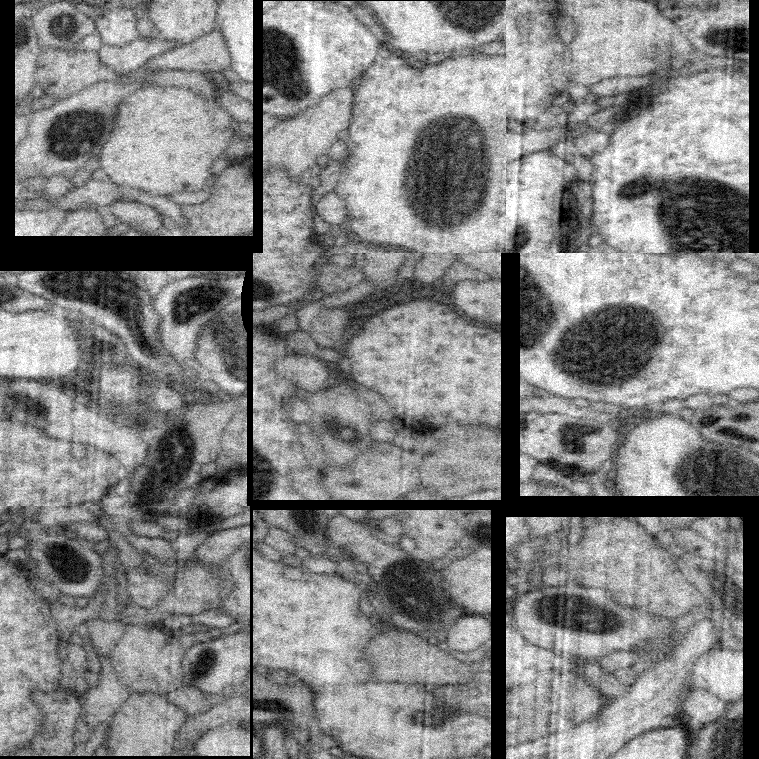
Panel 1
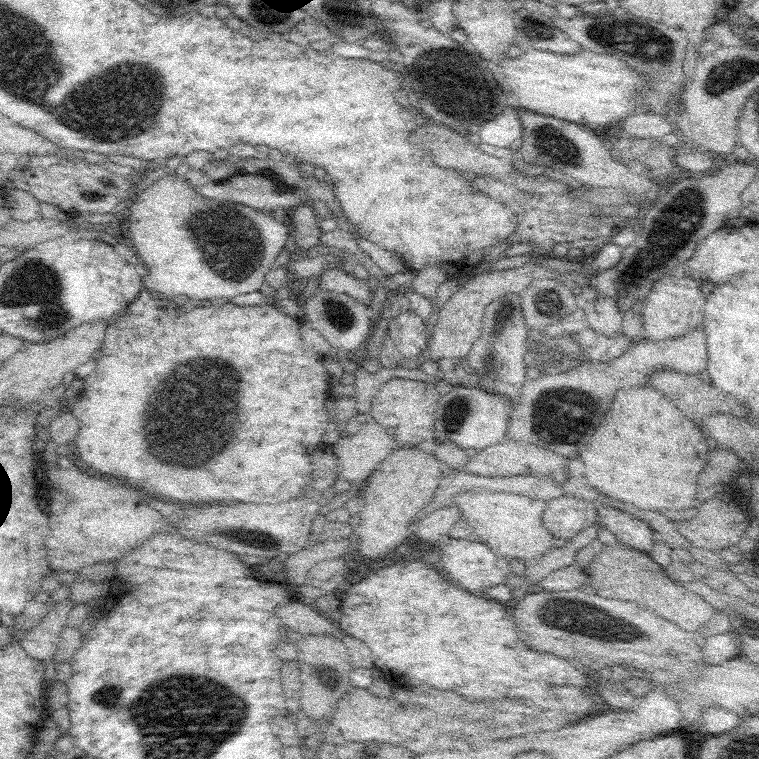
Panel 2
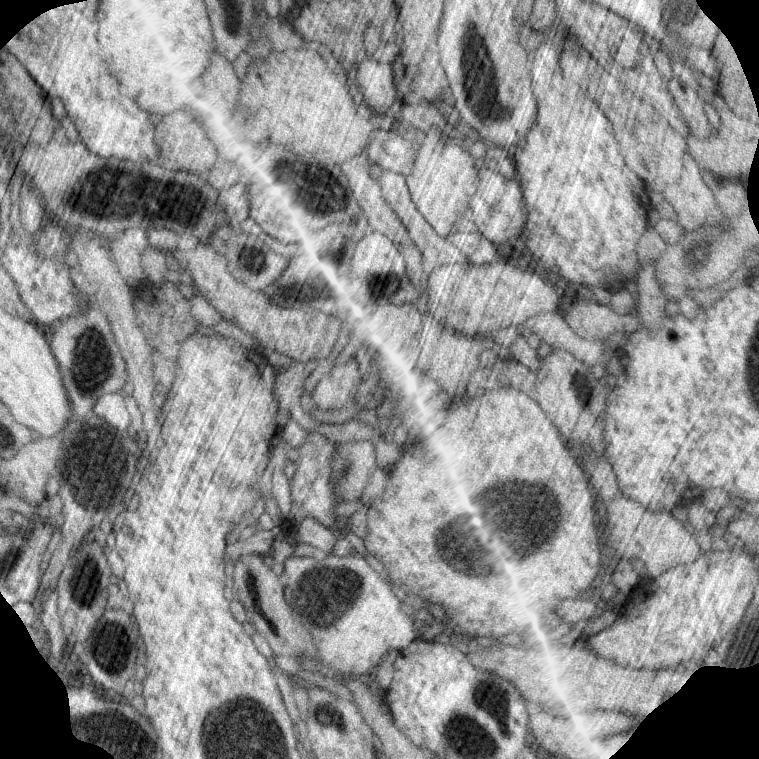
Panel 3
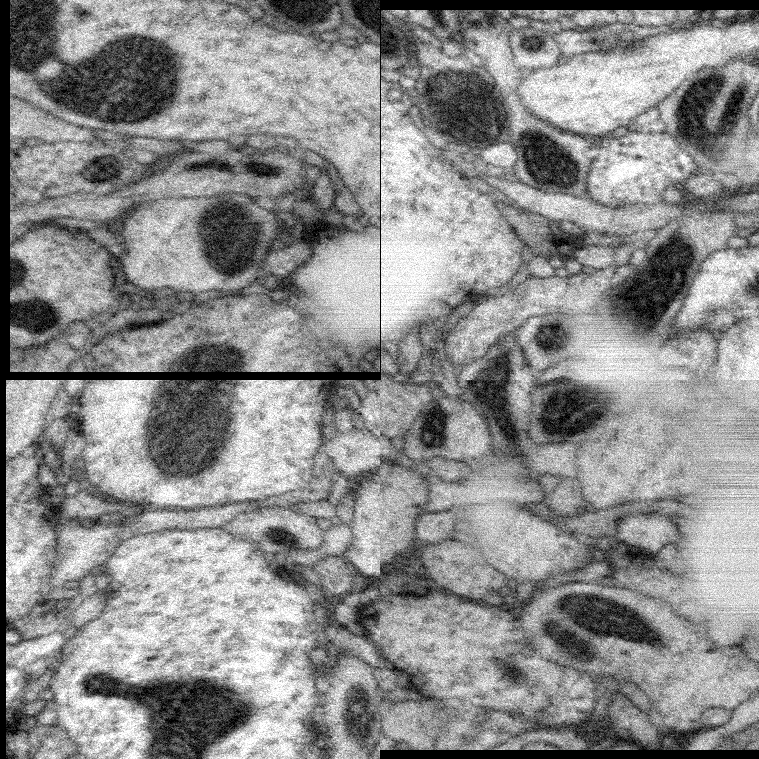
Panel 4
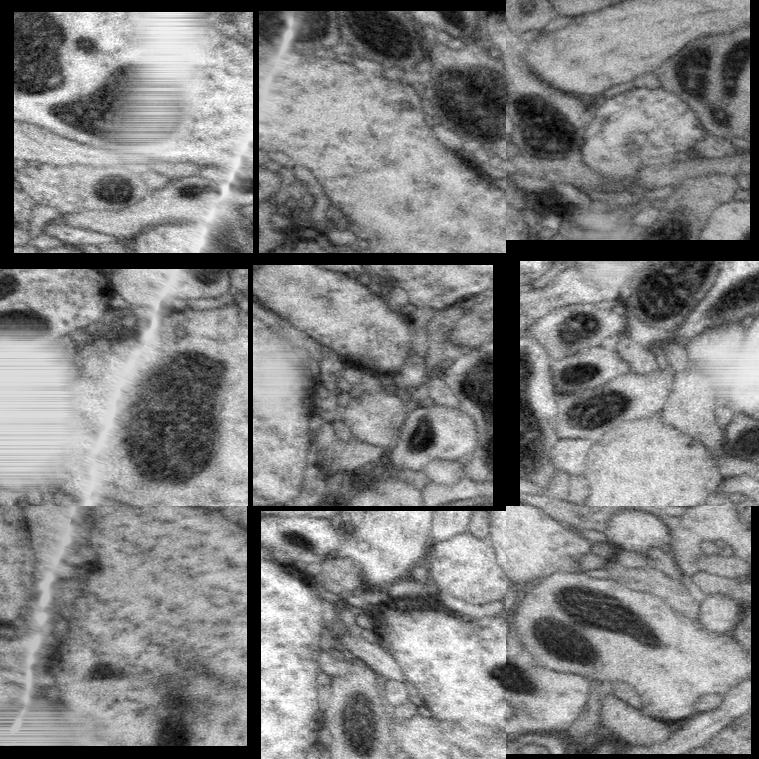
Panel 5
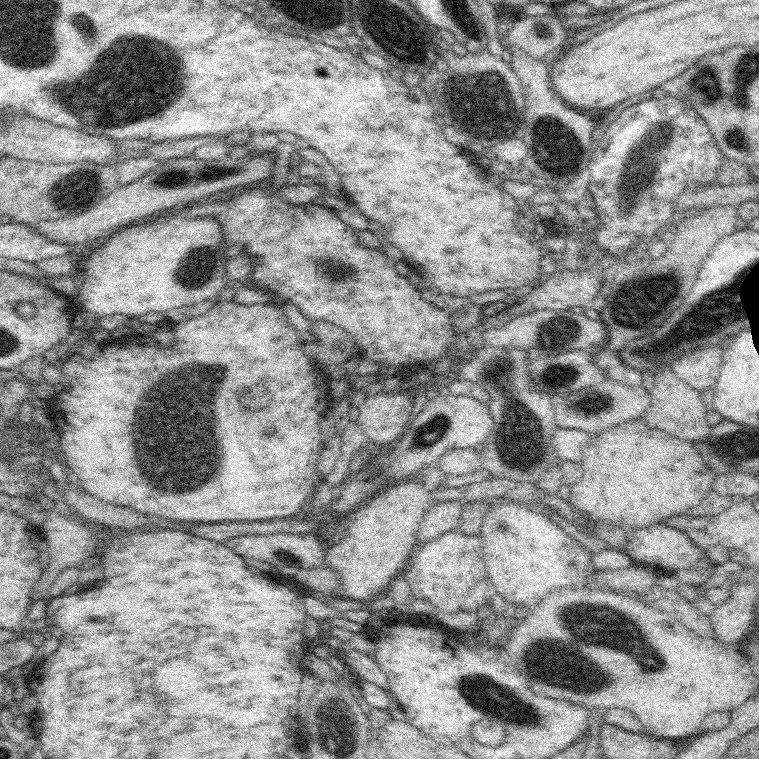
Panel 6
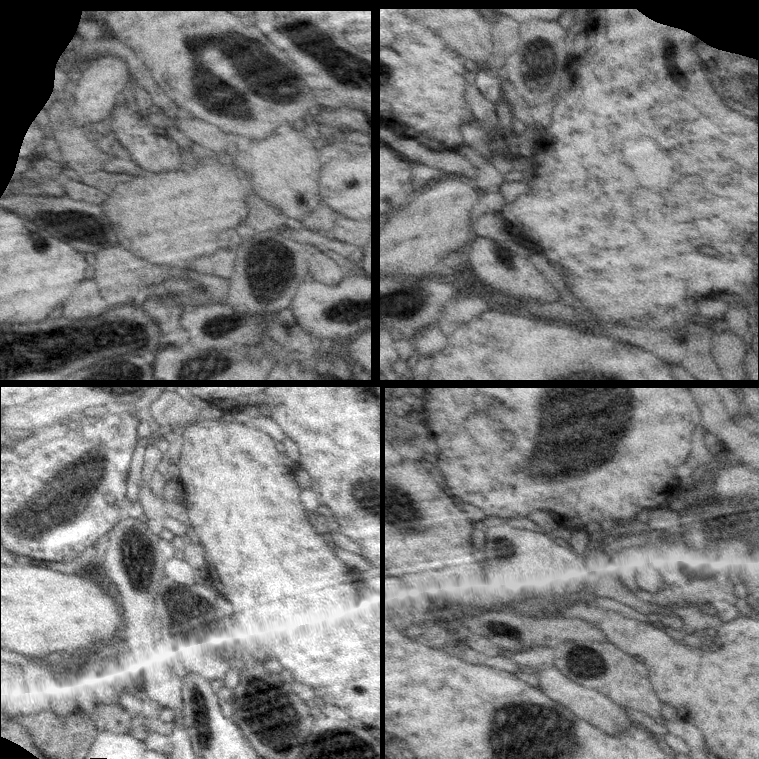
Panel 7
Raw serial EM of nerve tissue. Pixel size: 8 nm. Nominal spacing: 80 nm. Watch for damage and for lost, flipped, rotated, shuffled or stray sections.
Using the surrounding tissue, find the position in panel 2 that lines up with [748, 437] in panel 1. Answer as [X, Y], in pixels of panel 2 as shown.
[246, 191]

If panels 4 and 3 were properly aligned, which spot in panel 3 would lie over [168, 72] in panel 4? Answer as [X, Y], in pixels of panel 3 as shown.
[222, 711]

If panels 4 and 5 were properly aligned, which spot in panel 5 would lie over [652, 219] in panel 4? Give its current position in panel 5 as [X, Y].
[658, 178]

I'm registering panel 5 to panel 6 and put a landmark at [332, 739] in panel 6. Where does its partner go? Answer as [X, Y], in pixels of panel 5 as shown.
[353, 741]

